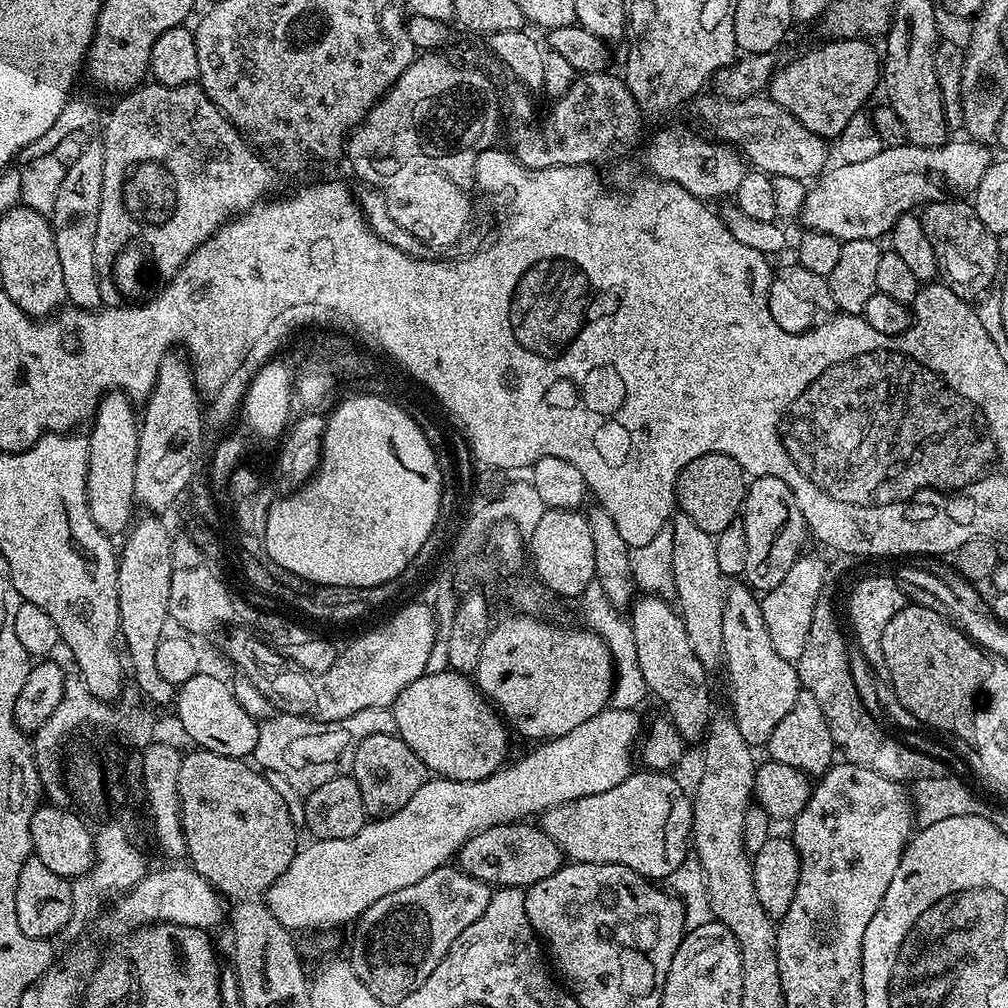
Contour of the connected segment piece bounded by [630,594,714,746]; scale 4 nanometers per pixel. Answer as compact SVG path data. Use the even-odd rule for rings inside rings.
M644 594L640 597L633 599L630 605L639 669L642 670L649 693L653 697L656 695L668 707L667 719L671 720L685 745L699 745L707 737L708 725L714 719L712 692L708 689L709 669L698 662L679 611L669 601L668 605L663 595Z

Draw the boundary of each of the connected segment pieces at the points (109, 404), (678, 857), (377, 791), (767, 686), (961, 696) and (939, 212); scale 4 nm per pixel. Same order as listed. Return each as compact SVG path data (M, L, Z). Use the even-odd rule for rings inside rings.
M115 390L108 393L100 402L97 408L94 421L91 423L92 436L87 437L88 442L88 477L86 486L88 487L88 505L90 514L94 522L103 532L108 533L109 537L116 538L121 534L127 533L133 523L132 507L137 507L138 501L134 494L134 470L138 462L138 438L140 430L138 427L138 412L134 409L133 401L122 392Z
M636 770L618 782L614 790L554 806L539 817L538 824L546 834L550 834L550 838L558 842L569 861L577 864L621 864L646 880L664 882L690 856L692 796L684 793L683 786L668 772Z
M396 732L370 734L358 742L354 750L352 777L358 782L358 790L362 790L362 806L369 817L379 818L394 814L405 806L406 802L417 793L430 779L428 767L406 746L406 742Z
M736 582L724 594L724 613L722 614L722 638L724 639L723 663L728 664L728 680L732 683L732 709L742 738L753 746L767 745L774 726L782 722L794 706L802 691L800 675L796 673L793 661L782 658L770 642L770 630L762 618L760 600L757 593L747 583Z
M909 603L886 625L882 634L882 658L886 658L887 680L891 682L894 694L898 694L898 702L914 714L914 718L921 725L925 724L929 730L935 730L939 724L948 724L949 737L960 732L960 724L964 724L964 708L970 706L972 700L972 684L982 679L980 659L986 653L980 645L964 633L951 619L935 607L923 608L920 604Z
M953 198L950 200L936 200L933 204L923 205L919 213L922 222L922 230L926 230L926 238L930 246L934 246L934 258L938 265L939 275L943 283L958 294L958 298L969 302L979 301L985 292L993 287L996 280L996 271L1000 268L1000 244L1001 241L978 219L975 207L967 199Z

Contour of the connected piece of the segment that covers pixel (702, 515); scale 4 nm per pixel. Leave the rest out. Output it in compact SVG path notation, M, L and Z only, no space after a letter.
M707 452L702 454L702 458L694 458L680 472L680 477L676 480L676 502L675 507L693 520L702 530L715 534L726 530L726 526L737 523L738 513L744 507L744 494L746 491L746 473L743 468L721 452Z

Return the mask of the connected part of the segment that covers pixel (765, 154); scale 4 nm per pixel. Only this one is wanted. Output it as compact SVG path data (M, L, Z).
M757 94L741 100L715 95L699 102L696 110L701 120L714 128L719 141L736 147L757 171L805 182L817 179L825 171L829 163L828 152L830 156L827 139L806 130L806 126L769 95Z

